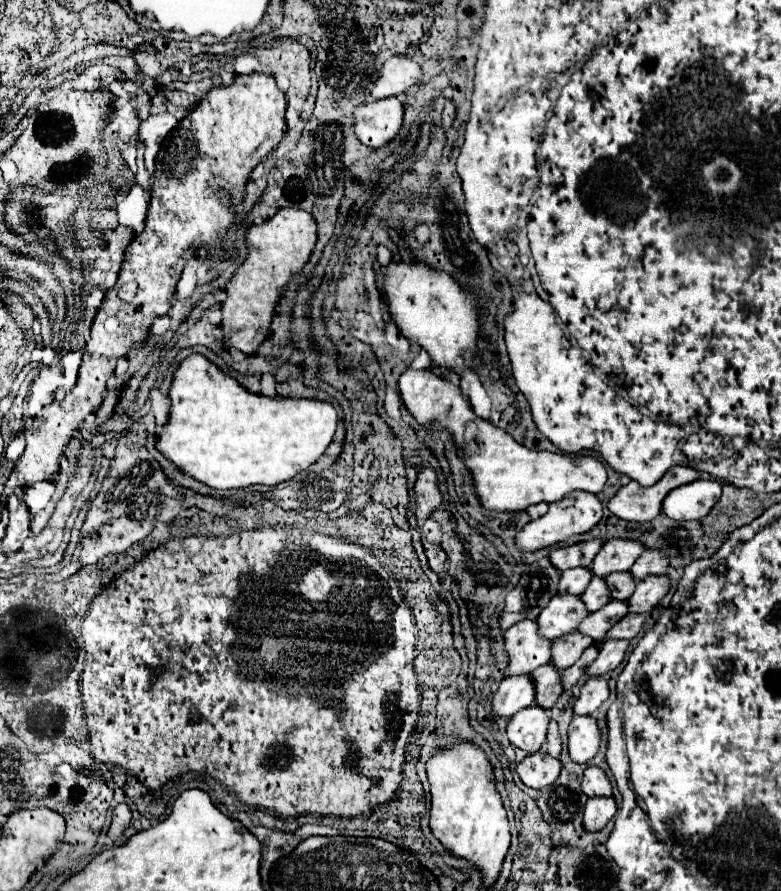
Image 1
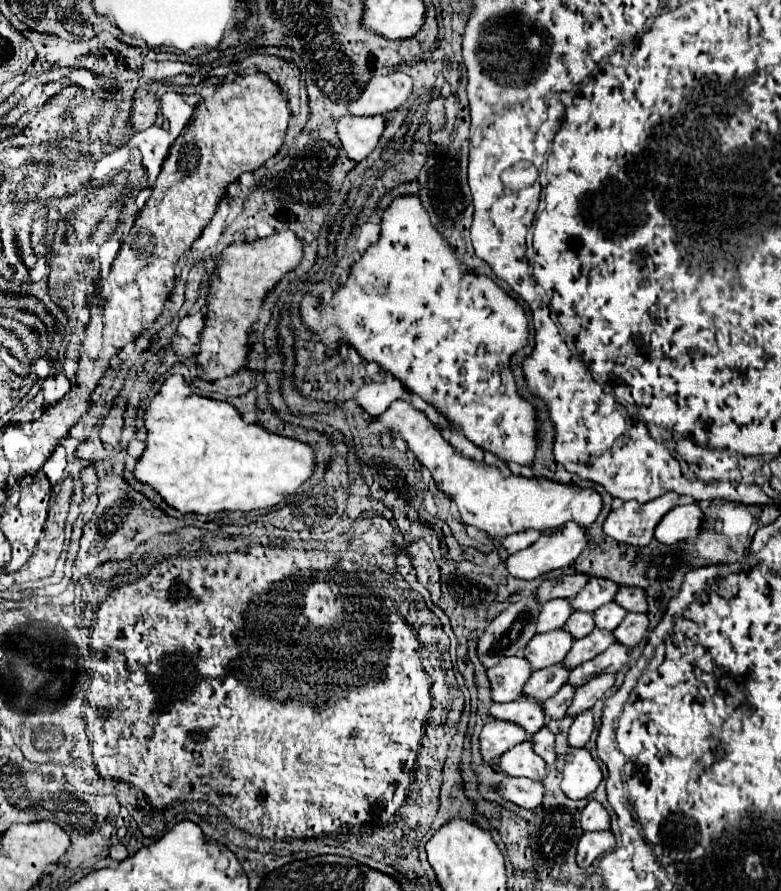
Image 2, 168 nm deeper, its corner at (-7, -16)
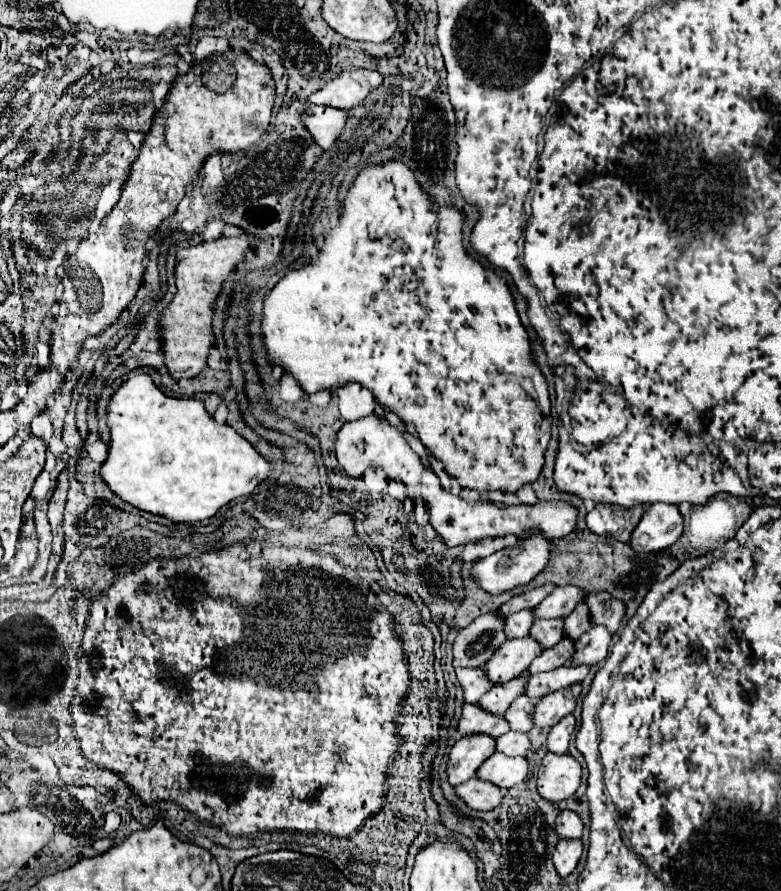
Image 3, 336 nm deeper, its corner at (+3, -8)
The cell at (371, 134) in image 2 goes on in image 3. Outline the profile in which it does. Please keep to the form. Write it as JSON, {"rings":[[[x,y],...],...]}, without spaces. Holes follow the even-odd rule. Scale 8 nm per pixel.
{"rings":[[[308,104],[304,110],[304,128],[308,128],[308,134],[322,150],[328,150],[336,142],[344,130],[344,122],[346,114],[338,108]]]}

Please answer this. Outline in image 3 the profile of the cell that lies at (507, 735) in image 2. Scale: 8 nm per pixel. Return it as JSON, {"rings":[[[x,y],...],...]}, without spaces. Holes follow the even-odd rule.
{"rings":[[[474,734],[460,738],[448,754],[446,780],[452,786],[470,780],[476,774],[478,766],[492,754],[494,754],[494,740],[490,736]]]}

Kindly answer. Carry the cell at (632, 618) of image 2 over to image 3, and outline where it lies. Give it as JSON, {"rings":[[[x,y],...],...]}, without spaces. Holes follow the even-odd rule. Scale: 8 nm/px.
{"rings":[[[592,626],[580,640],[574,642],[574,656],[572,656],[572,666],[594,666],[602,662],[608,656],[608,648],[612,634],[606,632],[602,626]]]}

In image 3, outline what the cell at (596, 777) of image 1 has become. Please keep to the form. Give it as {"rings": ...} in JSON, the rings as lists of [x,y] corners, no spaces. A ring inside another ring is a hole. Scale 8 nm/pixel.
{"rings":[[[562,810],[558,816],[556,816],[556,824],[554,824],[554,832],[560,840],[572,840],[572,838],[580,838],[582,836],[582,830],[584,830],[584,824],[582,820],[570,812],[570,810]]]}

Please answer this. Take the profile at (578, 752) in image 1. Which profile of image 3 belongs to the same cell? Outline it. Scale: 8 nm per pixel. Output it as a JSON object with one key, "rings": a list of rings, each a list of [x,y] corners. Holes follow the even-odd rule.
{"rings":[[[548,752],[548,754],[544,756],[544,760],[542,760],[542,766],[540,766],[538,776],[536,776],[536,780],[538,780],[538,782],[536,782],[536,790],[538,790],[538,794],[540,794],[544,800],[548,800],[548,802],[560,802],[560,800],[570,798],[570,796],[578,790],[578,786],[580,786],[580,776],[582,776],[582,768],[580,768],[580,764],[578,764],[570,754],[558,756],[558,754]]]}

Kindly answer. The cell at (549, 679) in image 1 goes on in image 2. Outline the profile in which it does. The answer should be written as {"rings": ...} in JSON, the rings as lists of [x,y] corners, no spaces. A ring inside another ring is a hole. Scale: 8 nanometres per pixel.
{"rings":[[[522,696],[514,702],[506,702],[506,704],[492,704],[490,706],[490,714],[498,720],[510,720],[516,722],[518,726],[522,726],[528,734],[538,732],[544,724],[546,724],[546,712],[544,712],[544,704],[540,700]]]}

